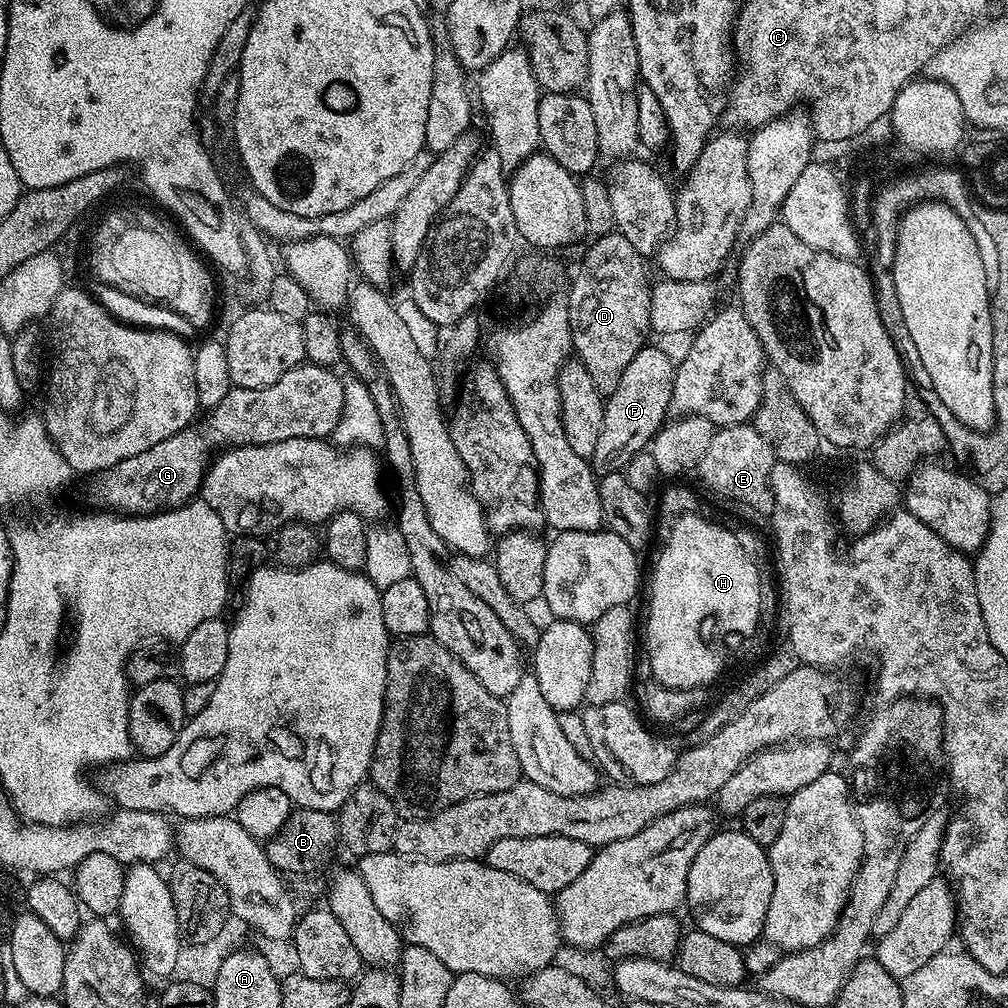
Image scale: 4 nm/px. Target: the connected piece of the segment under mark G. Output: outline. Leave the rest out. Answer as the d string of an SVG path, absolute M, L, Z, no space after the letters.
M305 362L294 370L286 370L286 374L282 374L282 378L274 382L274 386L258 390L229 387L228 393L215 401L216 409L204 421L201 419L195 426L183 428L178 434L150 446L150 450L134 454L134 458L122 458L122 462L114 466L101 468L89 479L92 481L88 484L88 492L100 503L97 505L101 509L125 516L151 516L153 512L165 512L168 508L182 506L201 491L204 477L214 456L212 448L224 450L229 446L241 444L273 444L286 438L322 440L331 437L338 426L338 418L342 418L344 401L344 380L336 377L336 374L331 368Z

